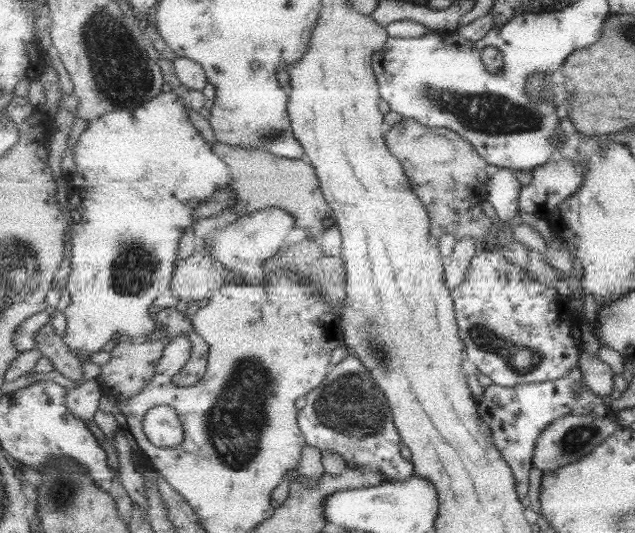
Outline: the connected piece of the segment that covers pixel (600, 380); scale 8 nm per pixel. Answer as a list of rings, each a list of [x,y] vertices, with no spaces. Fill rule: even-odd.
[[[582,351],[580,365],[585,373],[585,380],[581,384],[581,388],[578,388],[577,393],[581,393],[580,389],[588,389],[595,396],[601,398],[608,396],[614,390],[614,370],[606,362],[602,362],[597,353],[592,355]]]

